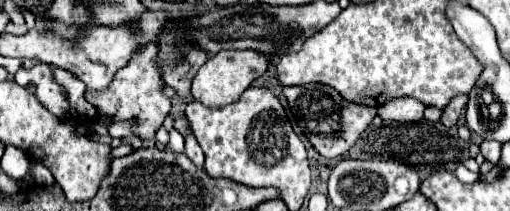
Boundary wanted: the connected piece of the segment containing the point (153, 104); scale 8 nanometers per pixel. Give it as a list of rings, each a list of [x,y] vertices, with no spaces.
[[[148,45],[130,61],[130,65],[126,65],[116,73],[108,89],[101,91],[101,94],[91,94],[91,89],[87,88],[84,94],[86,100],[98,109],[100,115],[112,119],[110,123],[118,123],[118,121],[132,123],[132,133],[138,135],[142,141],[154,139],[156,131],[162,127],[162,121],[172,107],[172,101],[162,93],[166,83],[162,81],[162,73],[156,63],[156,57],[158,57],[158,47]]]

